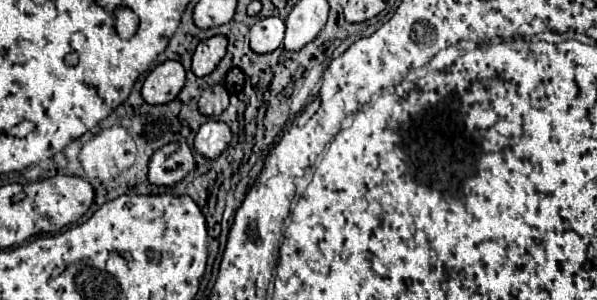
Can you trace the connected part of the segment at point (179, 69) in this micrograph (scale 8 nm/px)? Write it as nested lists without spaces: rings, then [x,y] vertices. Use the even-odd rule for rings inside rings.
[[[167,60],[159,64],[143,82],[143,98],[147,104],[167,104],[177,98],[185,84],[185,70],[181,62]]]

